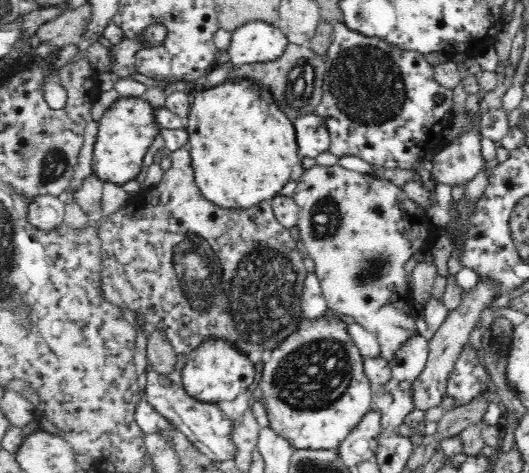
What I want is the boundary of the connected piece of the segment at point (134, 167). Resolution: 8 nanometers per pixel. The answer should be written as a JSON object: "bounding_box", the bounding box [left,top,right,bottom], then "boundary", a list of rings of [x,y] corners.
{"bounding_box":[93,97,160,186],"boundary":[[[122,97],[112,103],[98,122],[98,132],[93,147],[93,172],[104,182],[124,186],[142,172],[144,155],[153,140],[160,135],[154,110],[144,97]]]}

